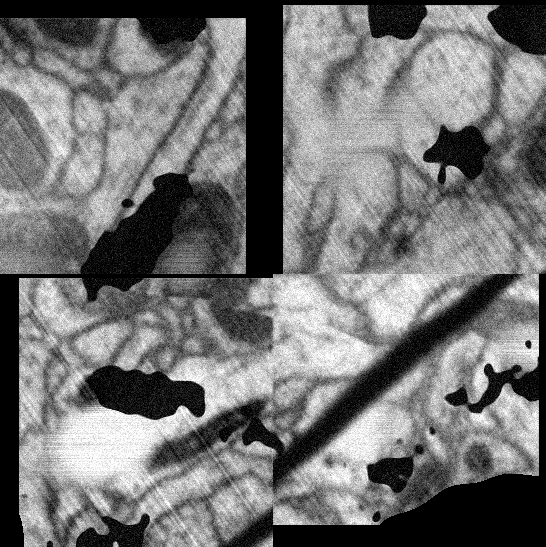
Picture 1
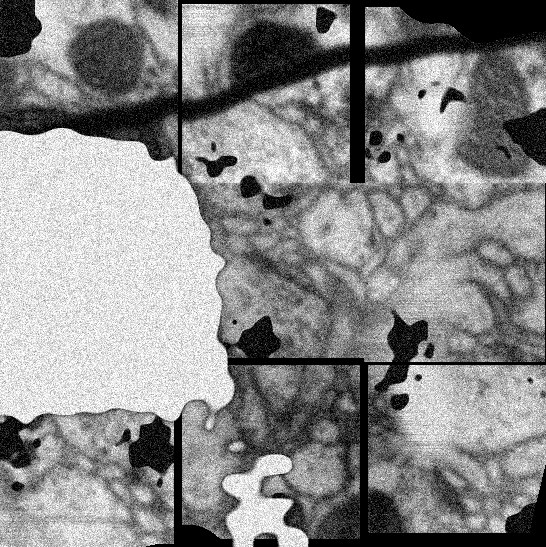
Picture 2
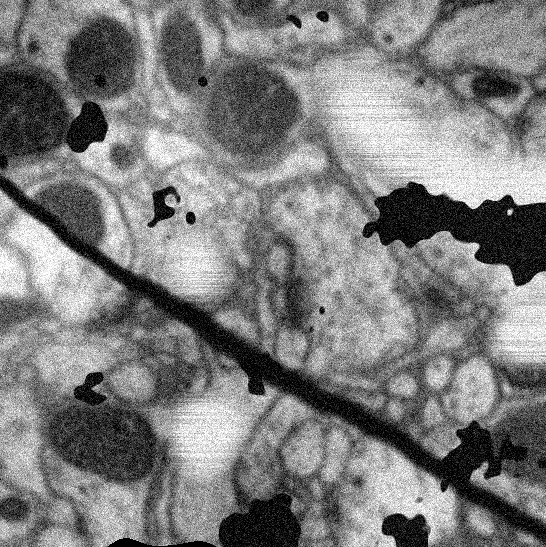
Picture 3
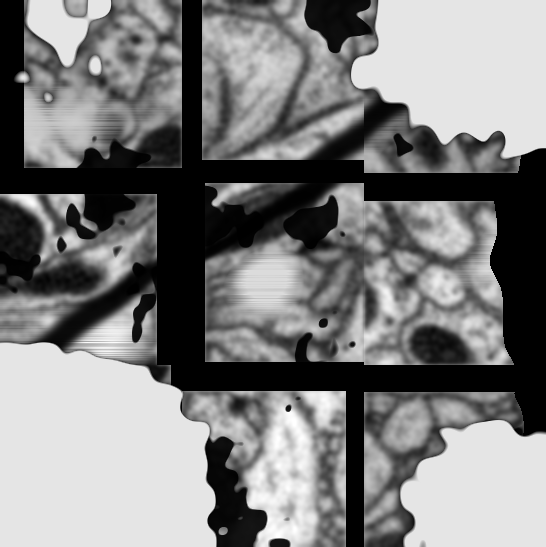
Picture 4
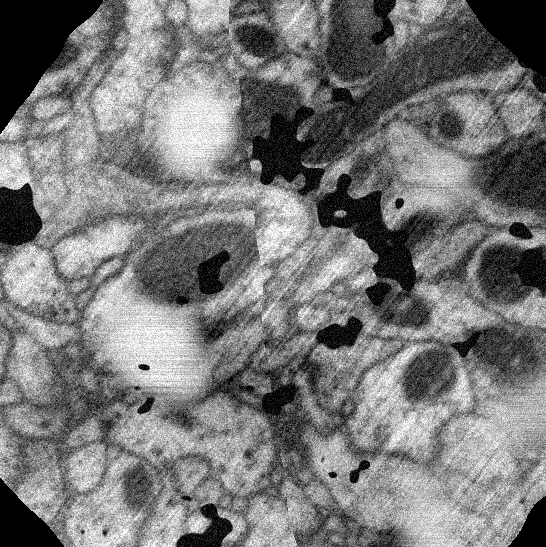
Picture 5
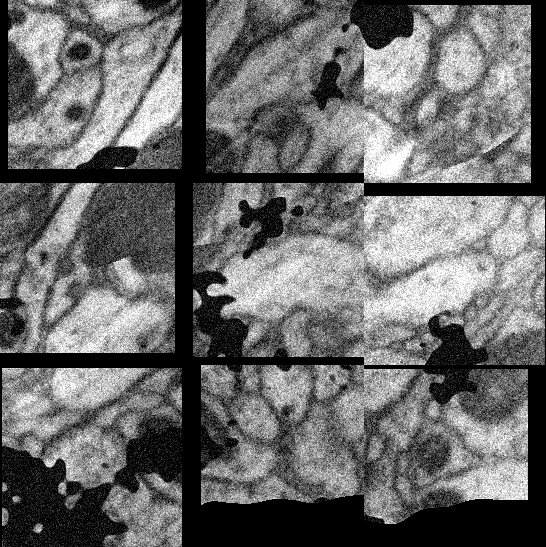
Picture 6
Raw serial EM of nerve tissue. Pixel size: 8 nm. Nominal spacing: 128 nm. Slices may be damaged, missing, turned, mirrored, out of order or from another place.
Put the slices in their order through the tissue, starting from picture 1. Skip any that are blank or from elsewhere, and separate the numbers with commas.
1, 6, 4, 5, 3, 2

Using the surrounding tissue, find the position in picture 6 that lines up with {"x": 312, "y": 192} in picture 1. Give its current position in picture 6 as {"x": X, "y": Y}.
{"x": 272, "y": 147}

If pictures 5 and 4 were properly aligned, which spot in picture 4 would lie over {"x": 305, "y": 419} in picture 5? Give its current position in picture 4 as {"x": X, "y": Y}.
{"x": 278, "y": 443}

